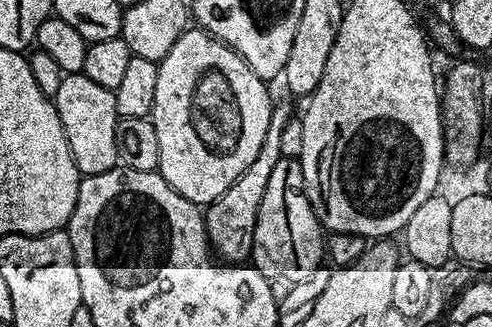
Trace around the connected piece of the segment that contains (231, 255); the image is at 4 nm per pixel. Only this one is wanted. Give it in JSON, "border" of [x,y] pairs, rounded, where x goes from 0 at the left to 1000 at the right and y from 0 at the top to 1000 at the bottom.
{"border":[[[571,312],[557,315],[551,373],[543,385],[543,422],[535,422],[535,446],[518,480],[518,495],[510,495],[510,508],[494,520],[488,544],[443,612],[435,612],[415,639],[417,713],[435,786],[467,807],[486,807],[508,792],[522,688],[522,633],[535,618],[535,593],[543,593],[543,557],[551,557],[551,520],[559,520],[559,495],[575,483],[569,425],[589,364],[585,324]]]}

